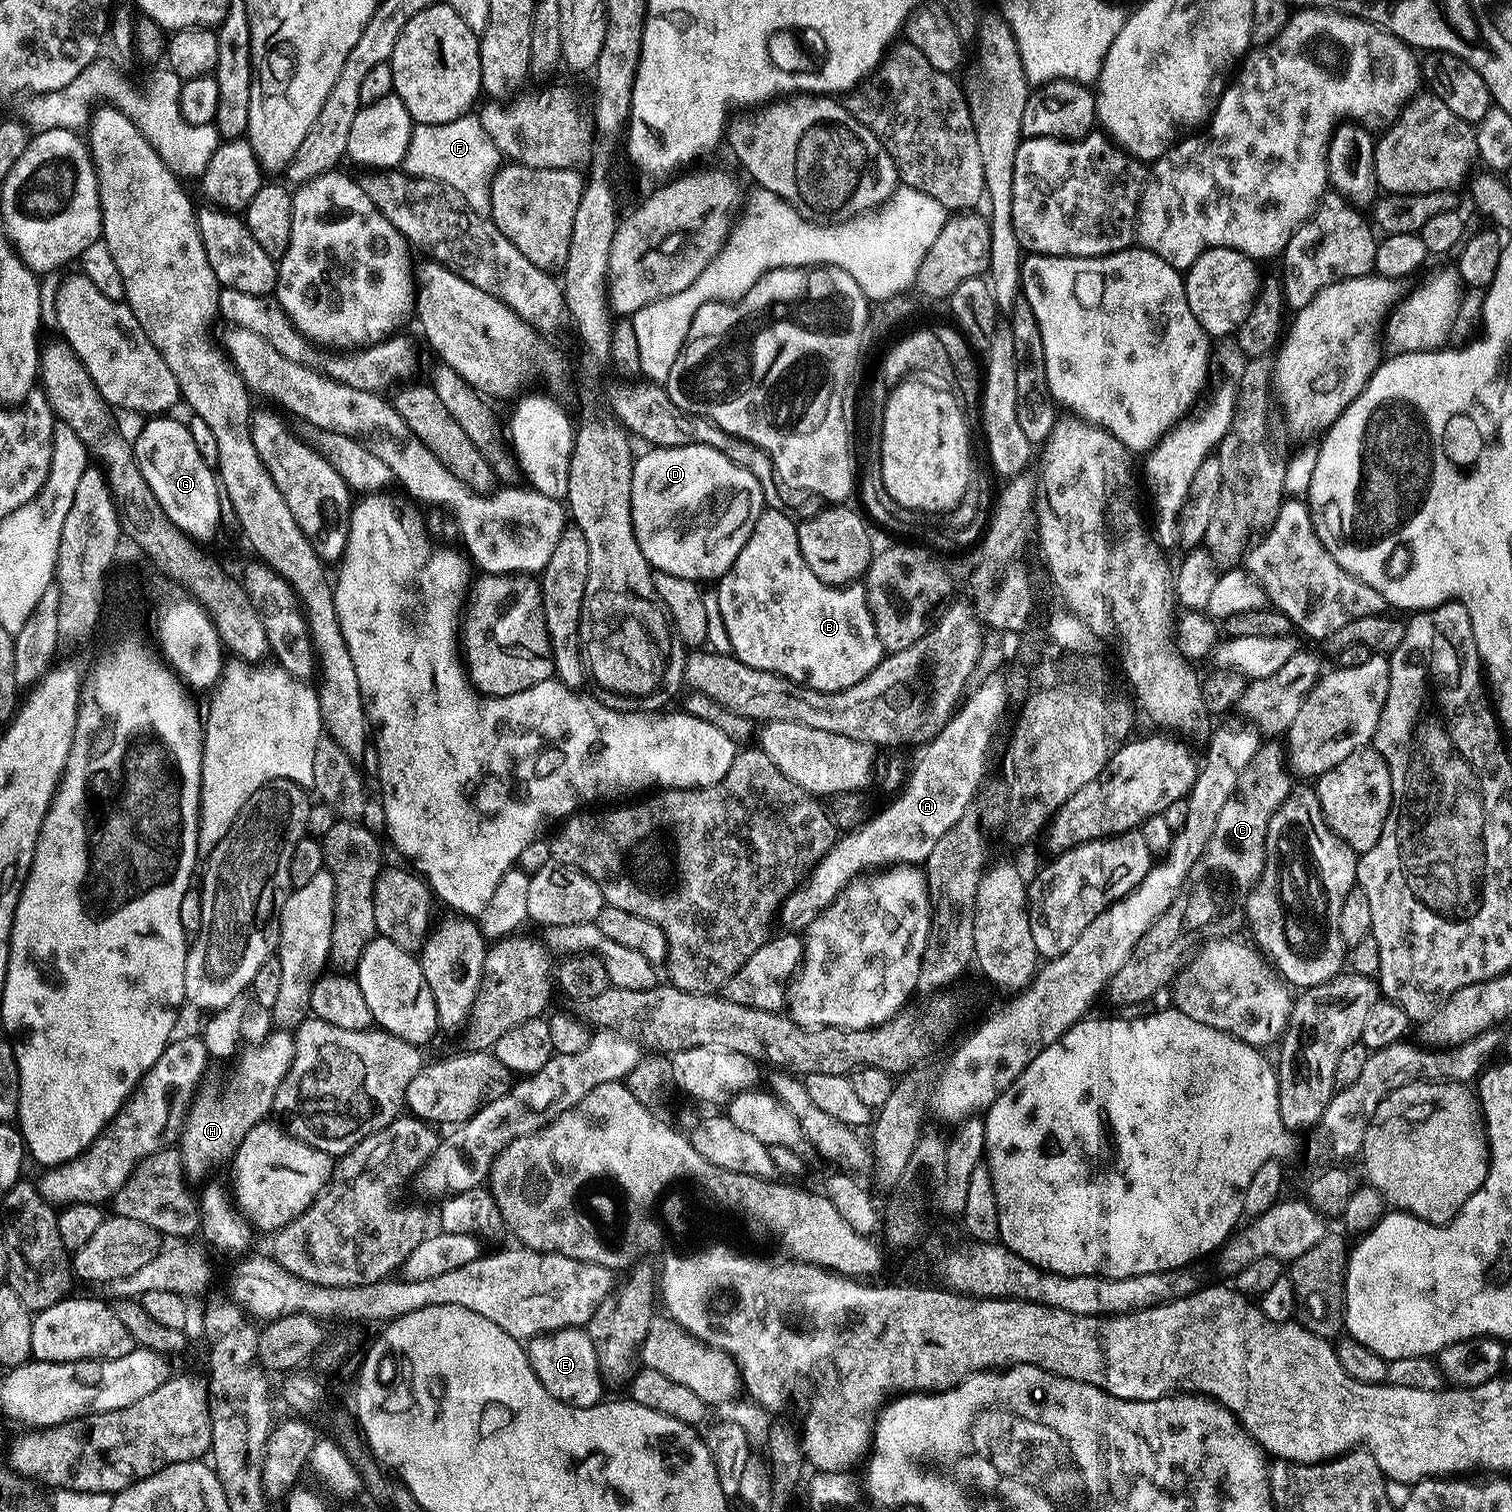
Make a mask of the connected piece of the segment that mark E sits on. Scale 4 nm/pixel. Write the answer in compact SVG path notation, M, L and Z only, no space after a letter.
M583 1327L560 1328L535 1336L526 1344L528 1361L542 1386L554 1398L575 1408L589 1408L601 1403L600 1380L602 1373L596 1361L596 1351Z

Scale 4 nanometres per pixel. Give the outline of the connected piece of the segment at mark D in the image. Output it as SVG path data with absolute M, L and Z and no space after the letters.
M690 444L680 445L677 448L649 447L647 451L645 456L637 455L632 466L632 525L634 526L636 541L646 558L646 562L651 564L656 572L674 574L678 578L697 582L705 582L704 580L719 581L720 577L730 570L734 558L738 558L742 546L746 546L746 542L752 533L752 524L758 522L758 518L765 510L764 492L760 488L758 478L749 469L735 464L726 453L719 452L718 449L714 449L710 445Z

